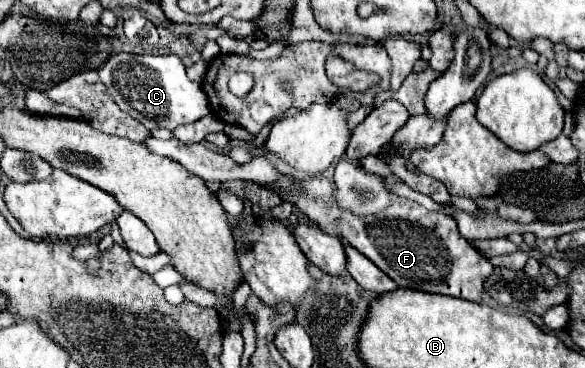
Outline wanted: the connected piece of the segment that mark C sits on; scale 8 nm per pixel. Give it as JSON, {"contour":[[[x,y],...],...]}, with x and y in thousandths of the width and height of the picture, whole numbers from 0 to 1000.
{"contour":[[[198,144],[168,188],[168,204],[191,274],[253,351],[284,345],[294,356],[301,340],[332,334],[359,307],[342,226],[318,209],[318,188],[301,149]]]}

